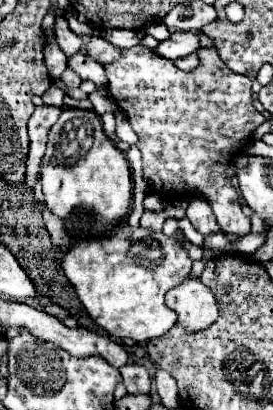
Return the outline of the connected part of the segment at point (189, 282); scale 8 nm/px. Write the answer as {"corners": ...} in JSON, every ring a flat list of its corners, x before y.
{"corners":[[188,277,182,285,166,293,166,305,176,311,178,323,188,333,198,333,208,329,218,319,218,307,212,291,196,279]]}

